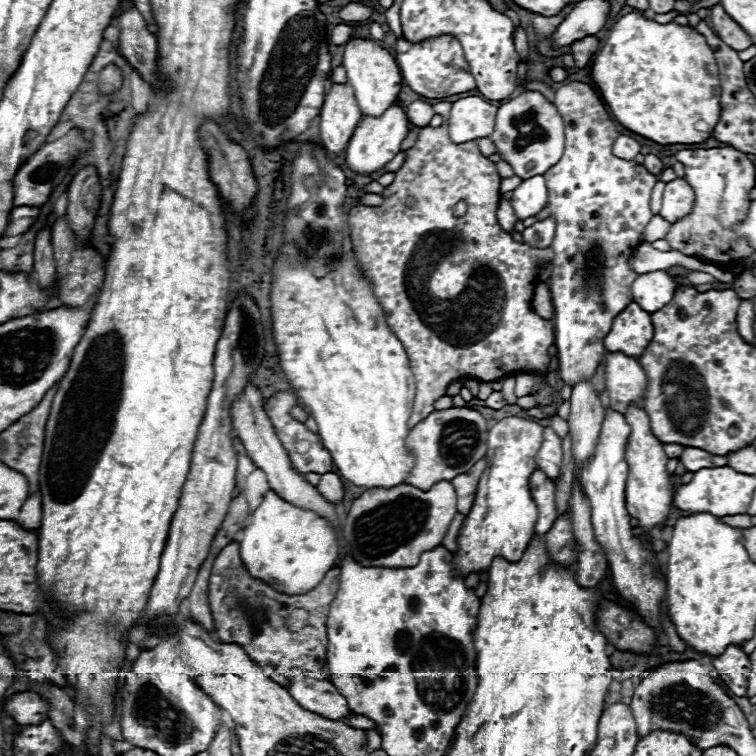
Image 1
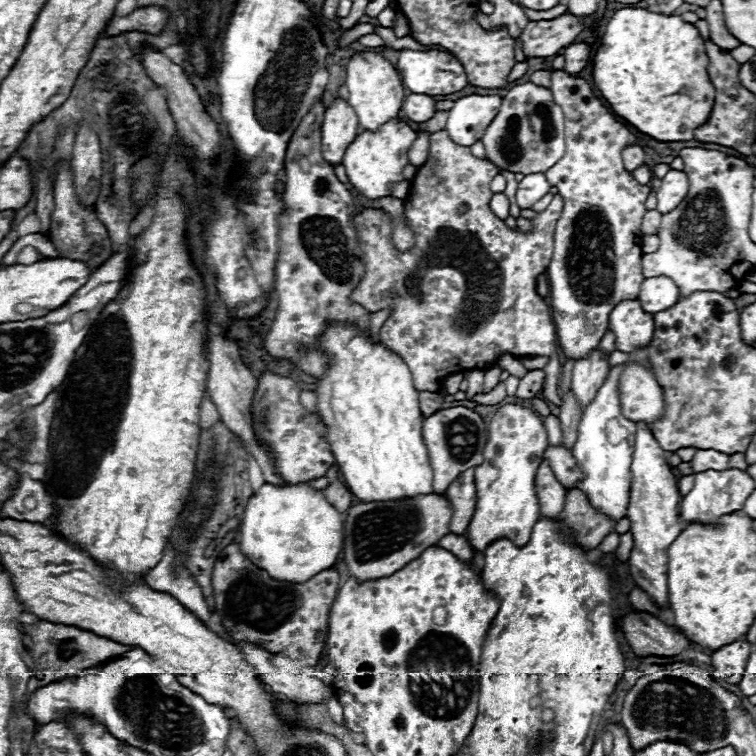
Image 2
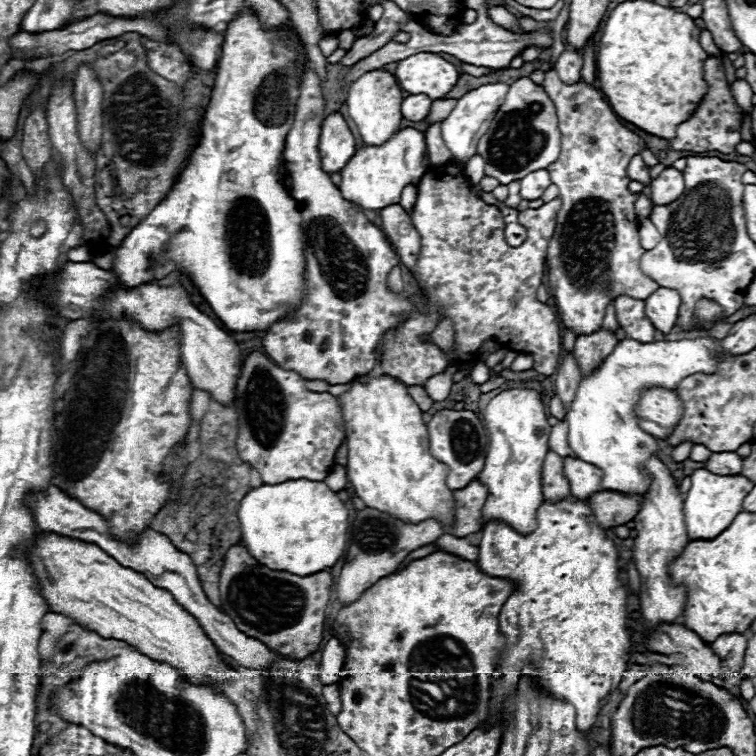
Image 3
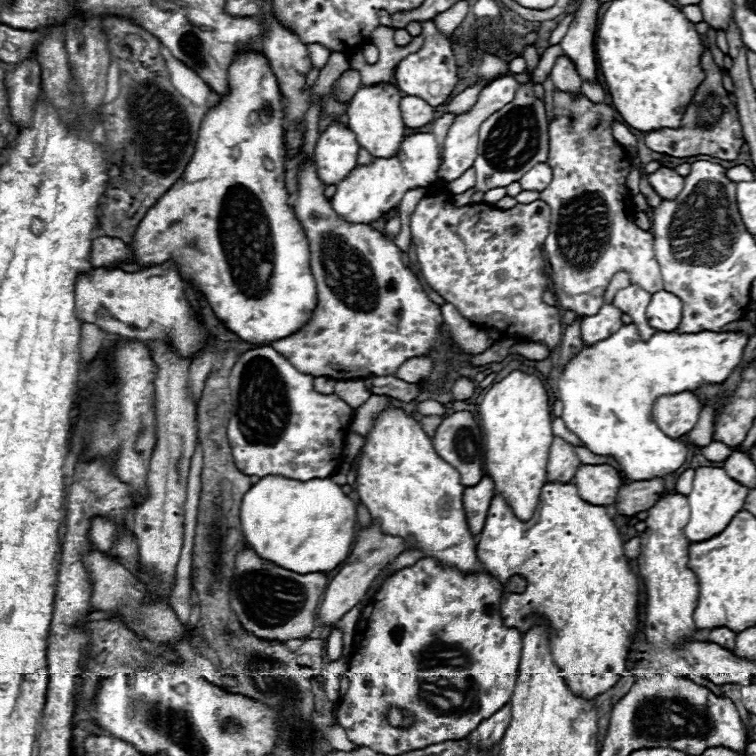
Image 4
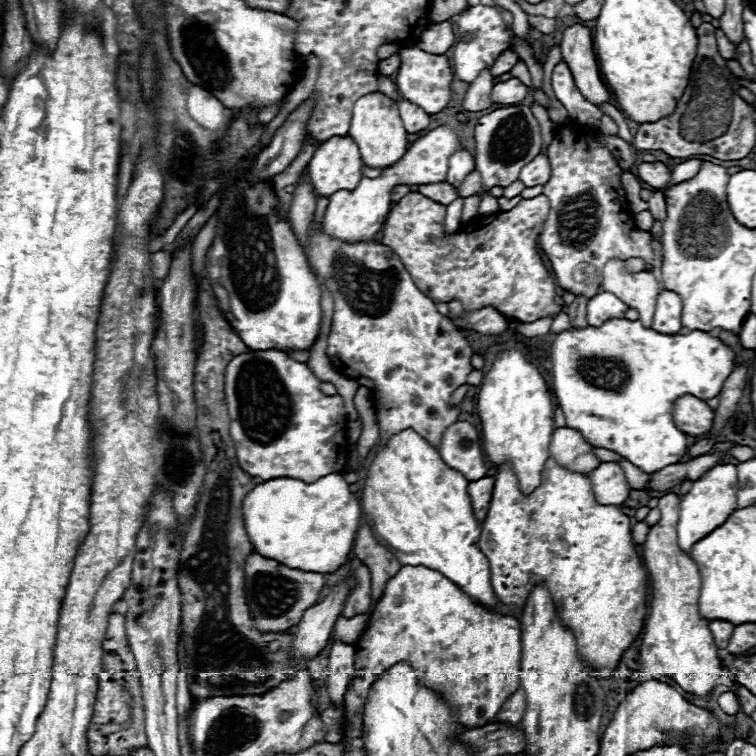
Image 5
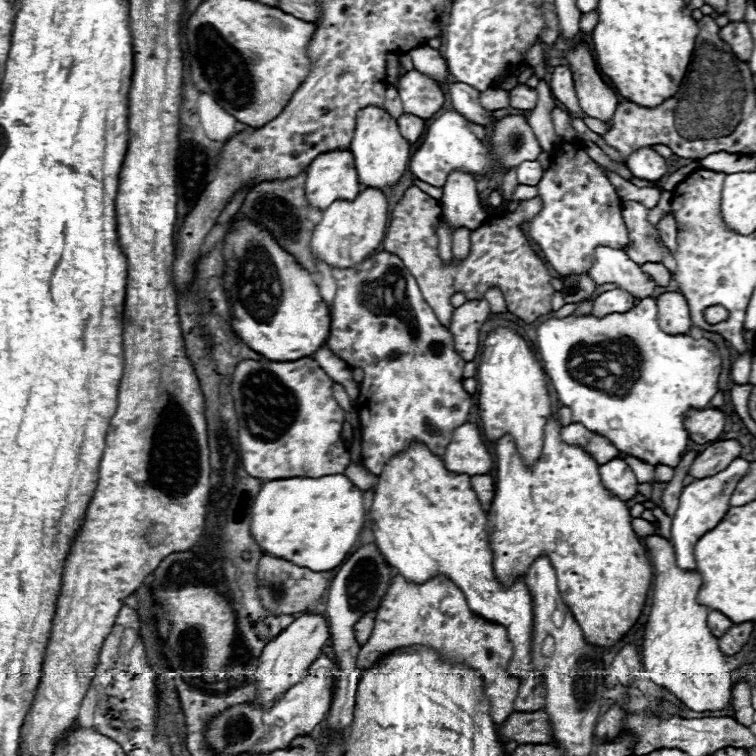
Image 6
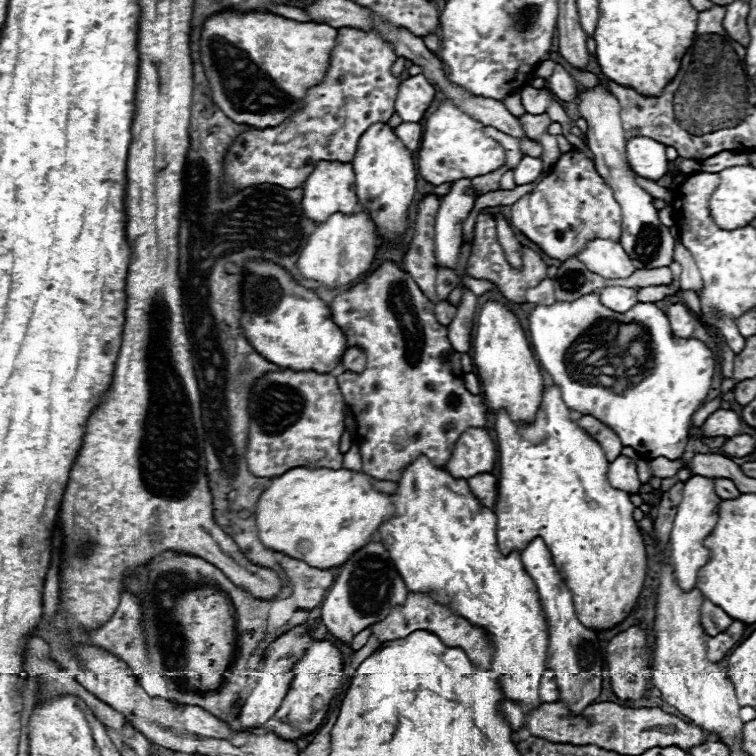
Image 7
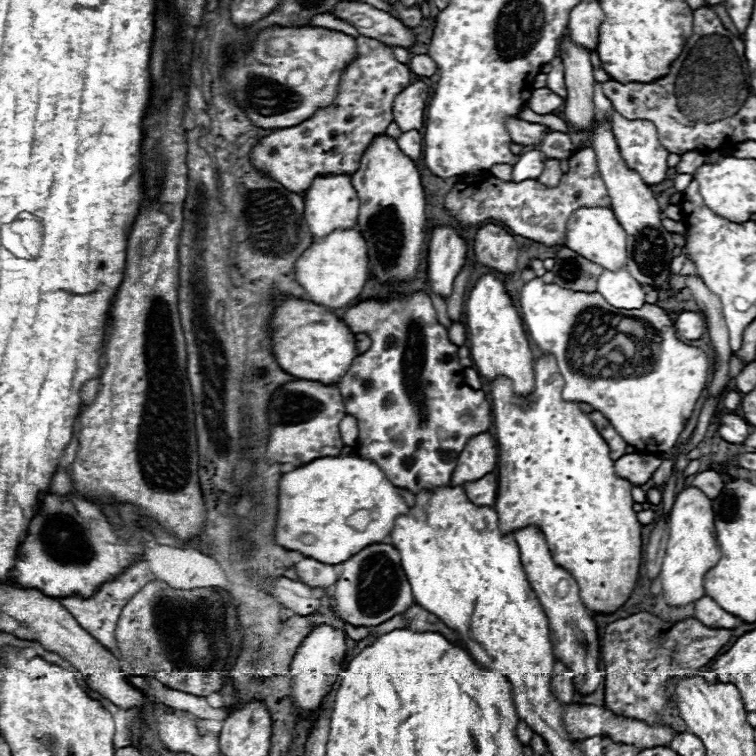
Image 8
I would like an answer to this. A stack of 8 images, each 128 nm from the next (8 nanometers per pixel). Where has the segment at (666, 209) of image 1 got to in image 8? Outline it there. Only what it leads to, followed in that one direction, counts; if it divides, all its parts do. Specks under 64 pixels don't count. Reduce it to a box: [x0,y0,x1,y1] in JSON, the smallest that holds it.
[594,84,668,184]

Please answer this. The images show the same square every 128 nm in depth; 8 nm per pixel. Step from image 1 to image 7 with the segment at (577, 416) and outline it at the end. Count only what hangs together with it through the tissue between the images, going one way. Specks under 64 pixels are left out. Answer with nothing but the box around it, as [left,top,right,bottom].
[600,286,638,312]

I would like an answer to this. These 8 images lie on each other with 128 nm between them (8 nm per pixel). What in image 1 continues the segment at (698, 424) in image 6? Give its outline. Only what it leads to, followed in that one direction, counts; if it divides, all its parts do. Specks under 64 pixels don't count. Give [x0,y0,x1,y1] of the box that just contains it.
[606,352,646,414]

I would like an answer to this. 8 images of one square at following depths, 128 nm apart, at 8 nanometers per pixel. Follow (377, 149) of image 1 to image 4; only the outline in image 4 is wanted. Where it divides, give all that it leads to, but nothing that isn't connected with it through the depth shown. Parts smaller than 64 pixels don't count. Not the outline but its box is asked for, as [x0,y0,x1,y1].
[332,132,442,224]

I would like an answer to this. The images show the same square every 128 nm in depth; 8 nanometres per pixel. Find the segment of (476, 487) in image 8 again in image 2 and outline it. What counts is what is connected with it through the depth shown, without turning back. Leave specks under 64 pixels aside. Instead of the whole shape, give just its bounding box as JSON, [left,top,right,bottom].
[446,470,476,534]

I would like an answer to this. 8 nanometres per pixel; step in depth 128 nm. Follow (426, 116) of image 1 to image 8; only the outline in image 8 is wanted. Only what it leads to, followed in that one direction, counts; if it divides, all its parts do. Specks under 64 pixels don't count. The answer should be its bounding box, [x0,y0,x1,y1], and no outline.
[398,130,422,162]

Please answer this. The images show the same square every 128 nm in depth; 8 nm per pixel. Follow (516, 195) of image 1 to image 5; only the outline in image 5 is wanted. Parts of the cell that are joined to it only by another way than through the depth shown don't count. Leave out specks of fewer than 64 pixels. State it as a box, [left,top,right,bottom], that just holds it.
[518,154,550,188]

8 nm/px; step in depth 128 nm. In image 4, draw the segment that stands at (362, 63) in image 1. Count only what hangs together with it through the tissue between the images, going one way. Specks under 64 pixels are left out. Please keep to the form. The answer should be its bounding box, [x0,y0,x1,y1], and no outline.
[348,84,404,158]

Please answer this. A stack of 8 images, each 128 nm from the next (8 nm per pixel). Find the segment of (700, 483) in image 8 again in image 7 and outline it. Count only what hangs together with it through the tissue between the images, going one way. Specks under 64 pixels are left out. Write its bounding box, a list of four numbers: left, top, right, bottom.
[714,478,740,500]

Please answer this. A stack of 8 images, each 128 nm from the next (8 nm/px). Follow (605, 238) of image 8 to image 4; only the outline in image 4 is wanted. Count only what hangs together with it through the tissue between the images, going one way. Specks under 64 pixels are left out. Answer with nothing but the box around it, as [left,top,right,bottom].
[614,284,656,340]

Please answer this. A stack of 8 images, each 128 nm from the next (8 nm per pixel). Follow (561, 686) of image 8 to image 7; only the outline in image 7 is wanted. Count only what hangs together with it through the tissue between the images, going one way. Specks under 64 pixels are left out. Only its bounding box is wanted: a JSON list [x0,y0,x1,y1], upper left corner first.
[540,672,558,702]

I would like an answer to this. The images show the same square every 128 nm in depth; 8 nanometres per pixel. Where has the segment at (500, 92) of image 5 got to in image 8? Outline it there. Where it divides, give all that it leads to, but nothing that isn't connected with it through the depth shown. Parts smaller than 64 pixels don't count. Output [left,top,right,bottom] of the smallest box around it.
[526,88,564,114]

